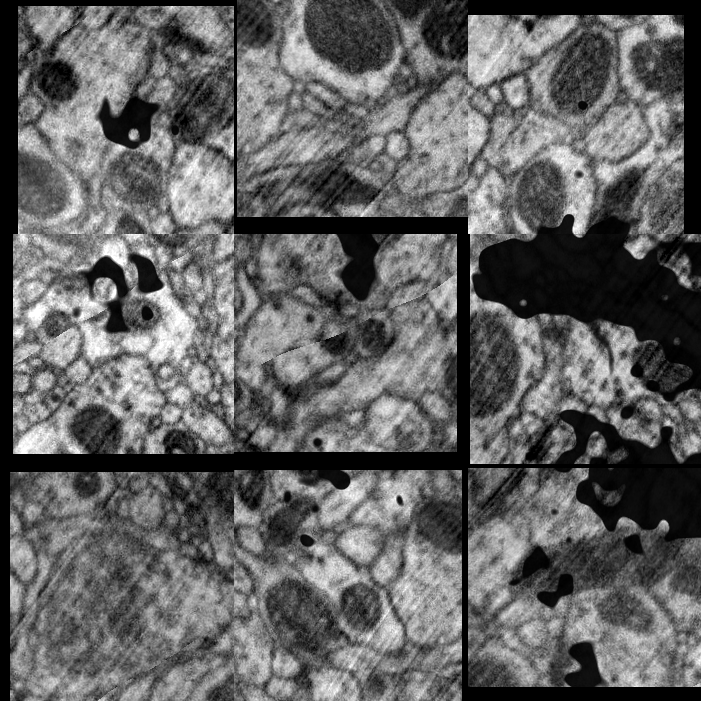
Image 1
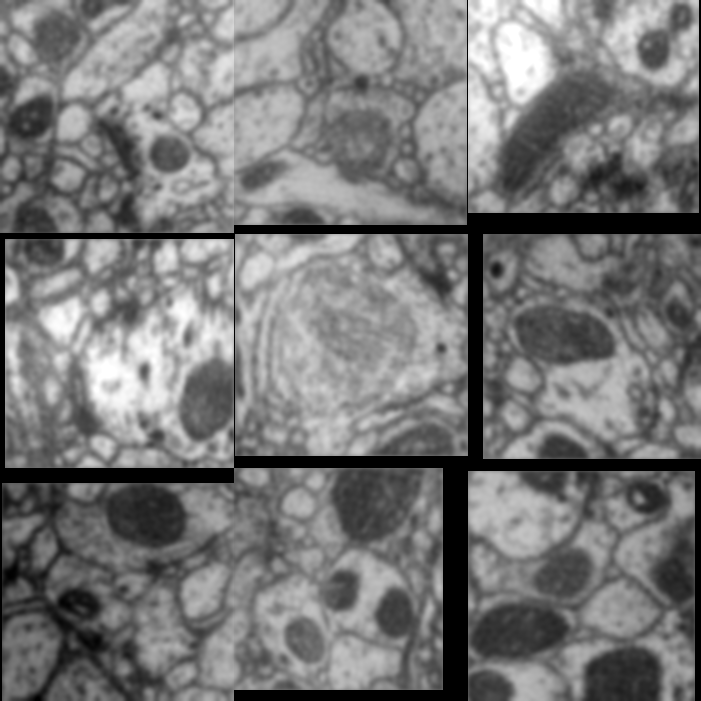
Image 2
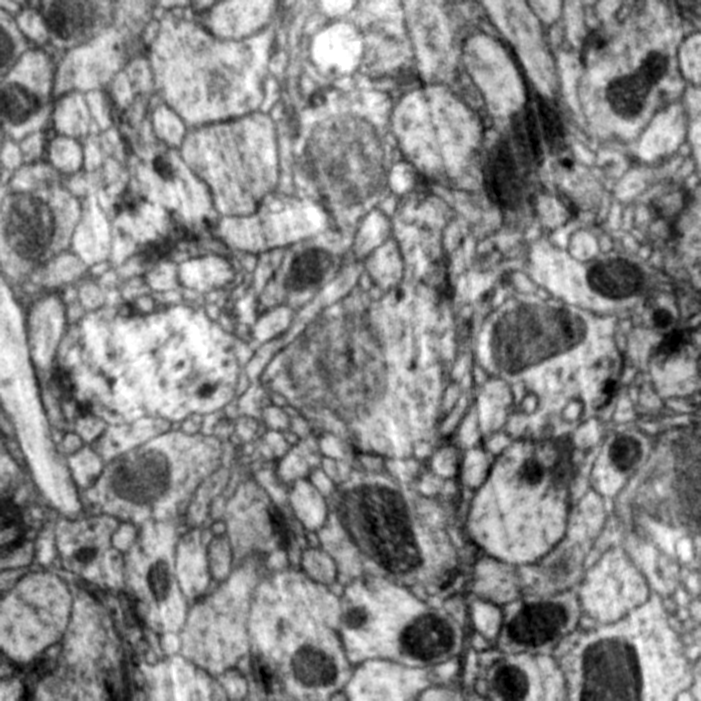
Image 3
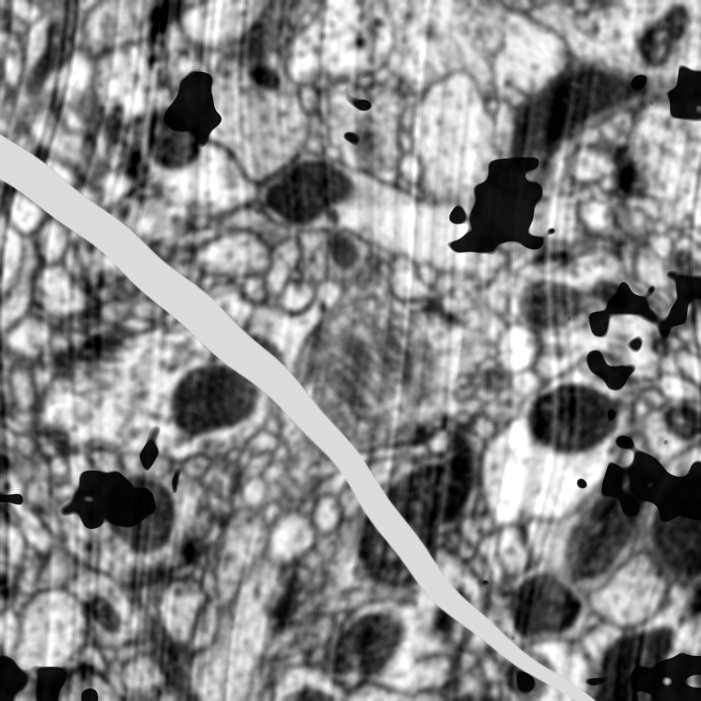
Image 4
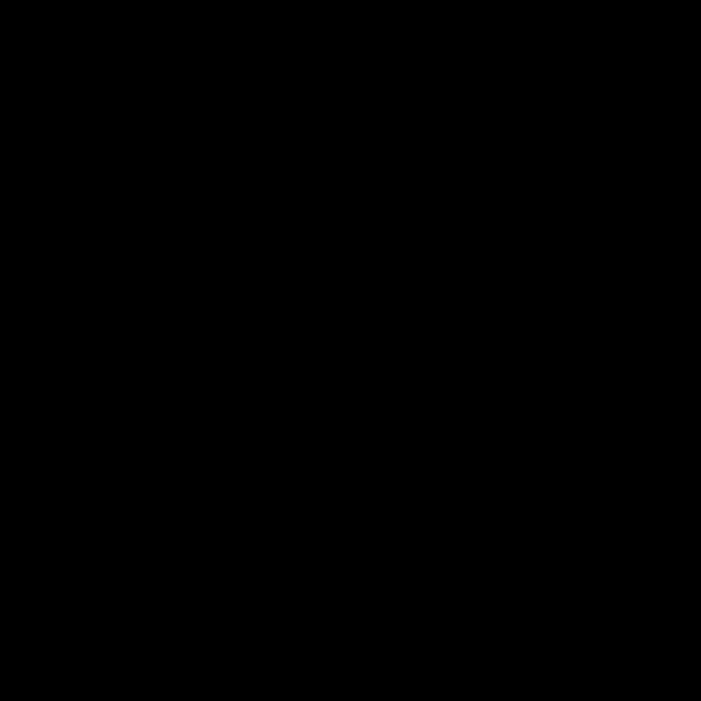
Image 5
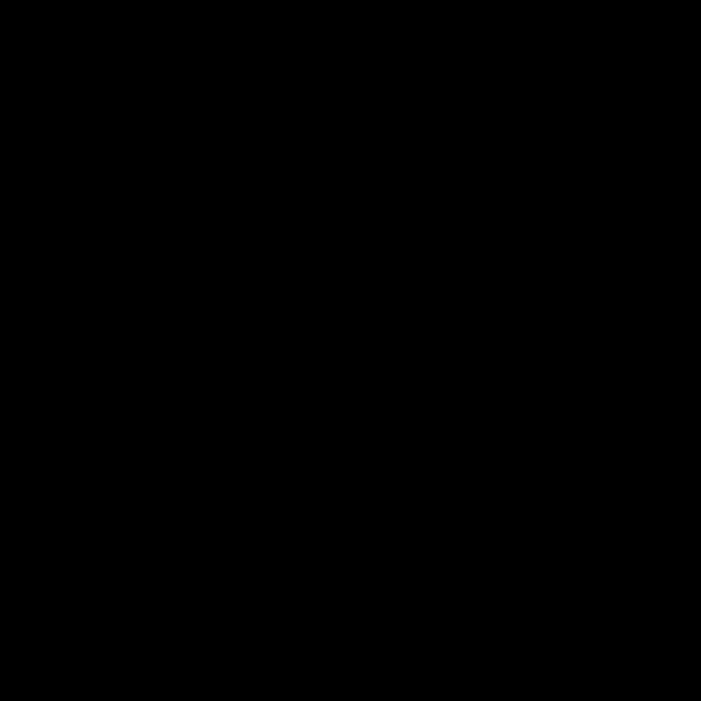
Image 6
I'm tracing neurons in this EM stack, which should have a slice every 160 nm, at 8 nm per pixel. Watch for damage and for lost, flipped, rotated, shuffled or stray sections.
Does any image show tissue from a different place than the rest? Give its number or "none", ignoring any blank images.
none

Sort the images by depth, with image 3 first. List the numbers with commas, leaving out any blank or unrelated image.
3, 2, 4, 1

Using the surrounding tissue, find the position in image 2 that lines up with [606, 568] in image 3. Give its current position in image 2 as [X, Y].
[618, 588]

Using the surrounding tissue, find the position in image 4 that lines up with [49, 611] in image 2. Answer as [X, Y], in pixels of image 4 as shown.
[59, 605]

